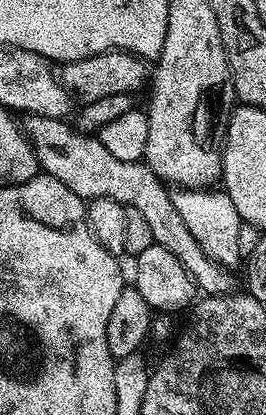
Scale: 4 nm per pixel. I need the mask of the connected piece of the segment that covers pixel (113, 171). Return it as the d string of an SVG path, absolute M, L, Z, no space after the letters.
M24 114L22 129L32 149L36 152L36 165L43 173L54 176L54 180L62 180L70 192L85 200L93 198L109 198L118 200L124 206L133 206L142 212L146 224L150 224L152 241L157 246L166 248L166 252L174 252L178 260L182 260L182 268L196 283L205 295L227 294L233 289L232 278L225 267L220 266L206 252L202 252L202 244L190 236L190 228L186 228L186 220L182 220L182 212L174 204L172 194L163 178L160 178L141 160L118 160L106 149L99 137L82 134L68 126L57 116L38 116Z

